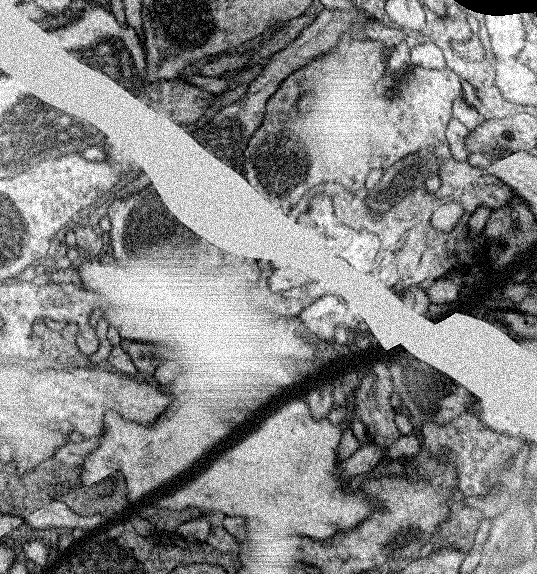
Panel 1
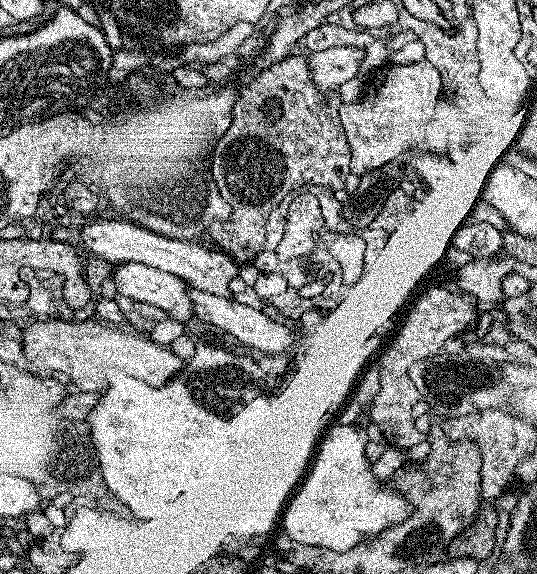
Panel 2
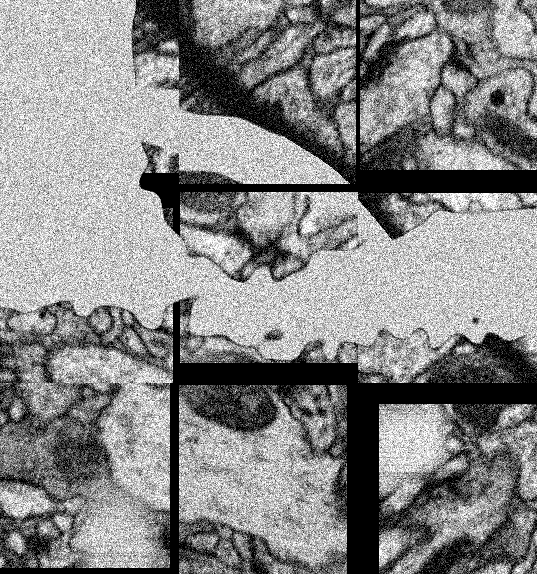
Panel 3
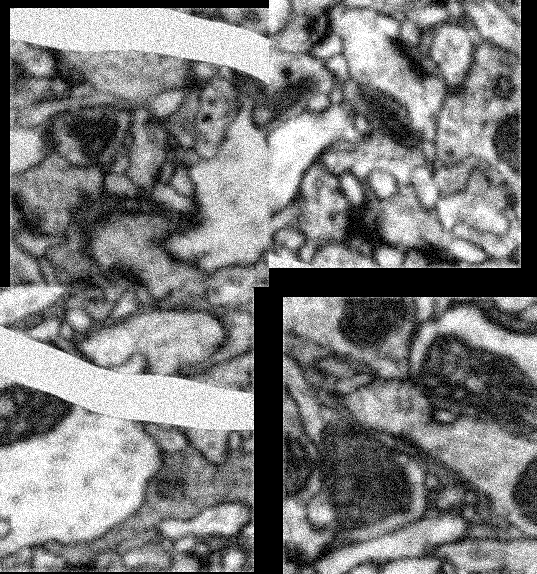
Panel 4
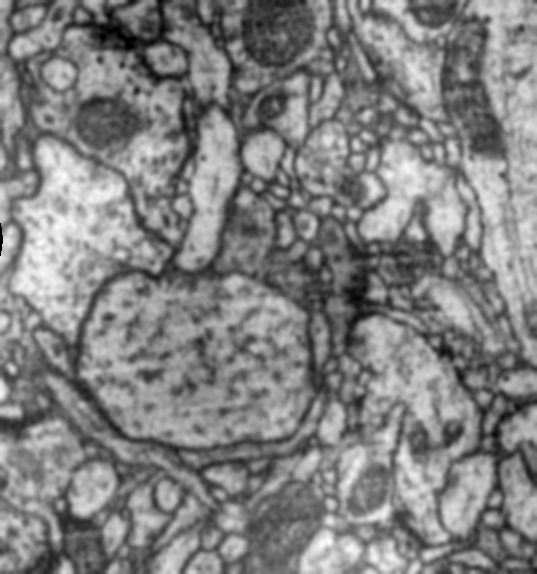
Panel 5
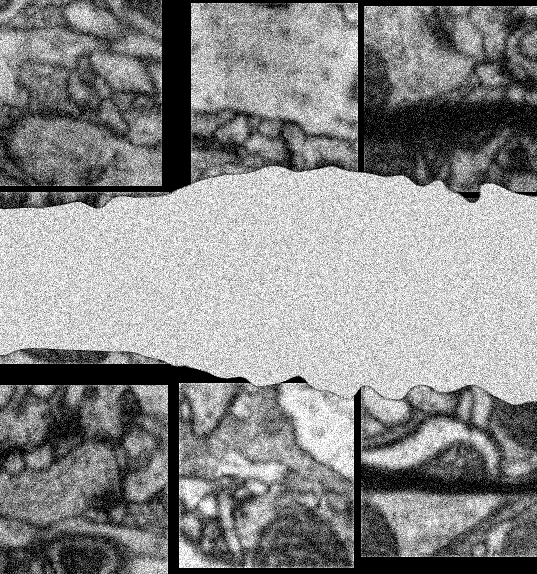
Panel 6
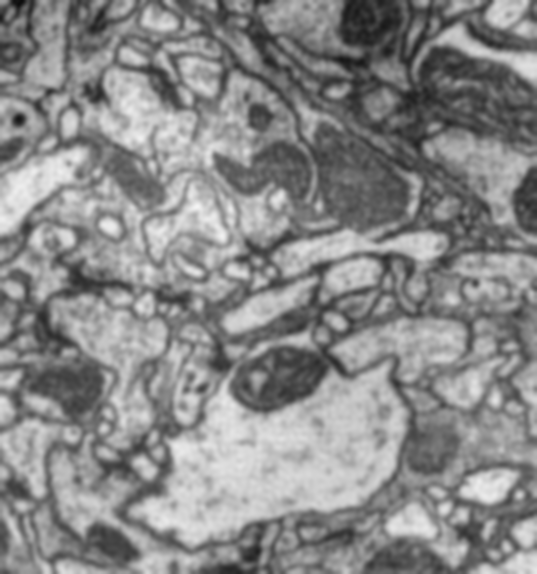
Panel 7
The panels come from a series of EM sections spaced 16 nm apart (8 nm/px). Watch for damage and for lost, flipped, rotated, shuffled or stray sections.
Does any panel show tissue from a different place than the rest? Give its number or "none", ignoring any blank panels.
5

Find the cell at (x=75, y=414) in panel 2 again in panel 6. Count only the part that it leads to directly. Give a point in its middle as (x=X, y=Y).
(x=246, y=407)

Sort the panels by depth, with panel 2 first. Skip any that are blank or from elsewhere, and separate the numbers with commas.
2, 7, 3, 1, 4, 6

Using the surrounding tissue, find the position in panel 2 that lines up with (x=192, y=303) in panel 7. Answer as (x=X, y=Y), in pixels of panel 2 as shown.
(x=315, y=319)

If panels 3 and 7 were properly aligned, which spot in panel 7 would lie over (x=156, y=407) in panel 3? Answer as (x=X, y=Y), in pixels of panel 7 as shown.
(x=355, y=396)

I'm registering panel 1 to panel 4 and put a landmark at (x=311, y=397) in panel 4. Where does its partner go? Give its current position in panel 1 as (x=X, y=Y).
(x=252, y=93)

